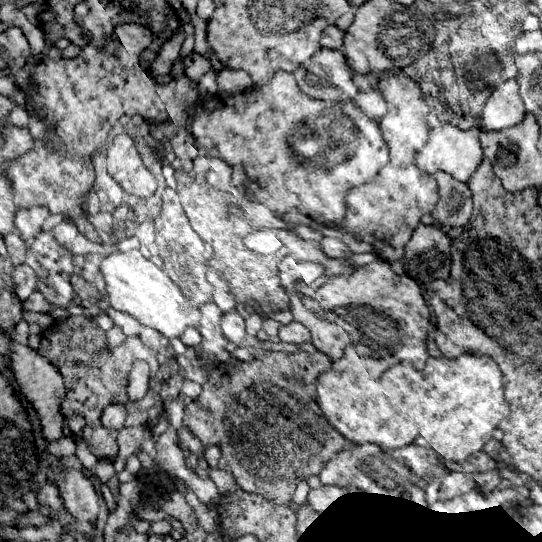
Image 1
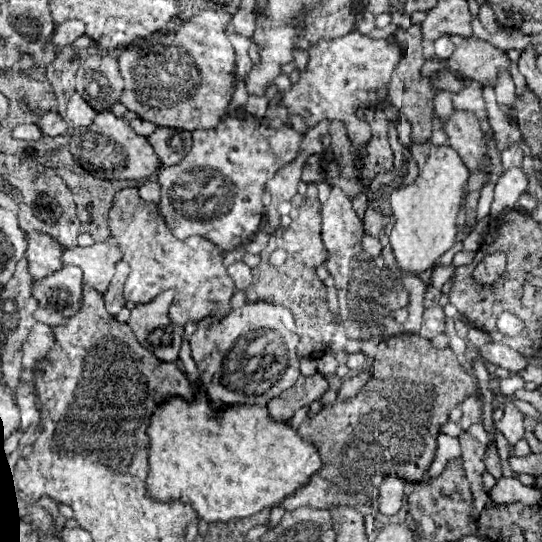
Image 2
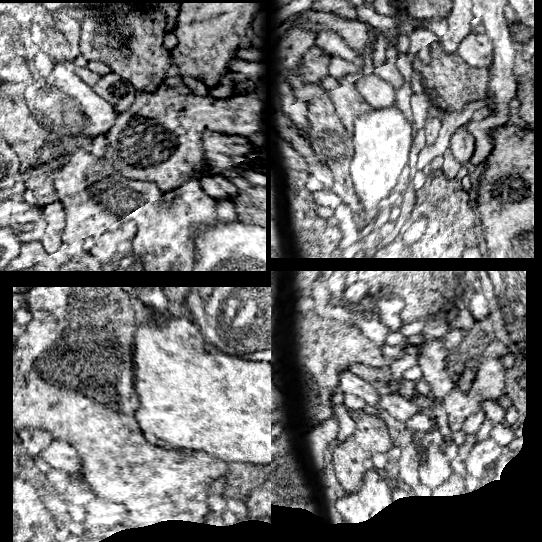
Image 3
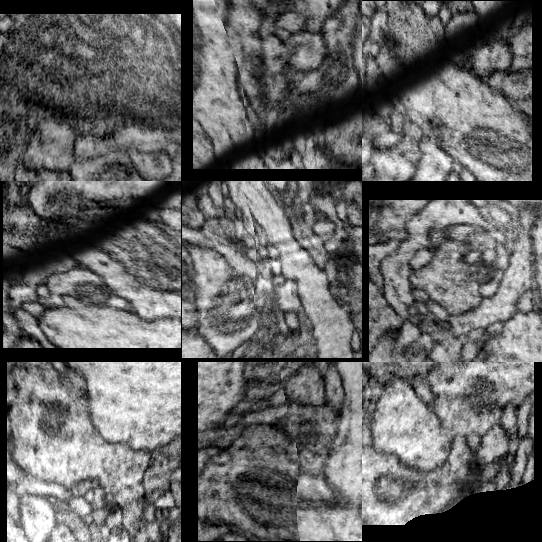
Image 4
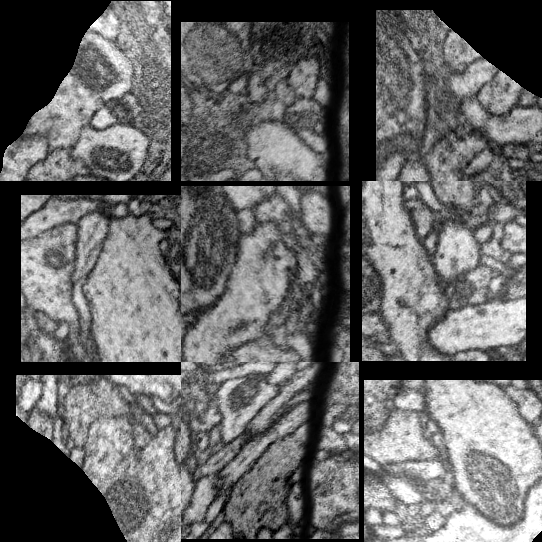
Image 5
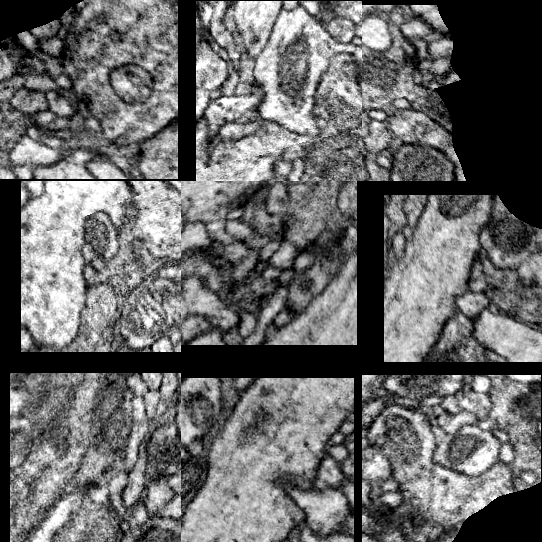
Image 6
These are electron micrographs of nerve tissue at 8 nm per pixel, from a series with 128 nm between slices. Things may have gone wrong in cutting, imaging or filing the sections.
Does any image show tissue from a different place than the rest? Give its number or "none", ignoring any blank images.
none

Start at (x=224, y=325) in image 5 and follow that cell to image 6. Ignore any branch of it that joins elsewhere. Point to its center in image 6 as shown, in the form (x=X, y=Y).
(x=192, y=299)

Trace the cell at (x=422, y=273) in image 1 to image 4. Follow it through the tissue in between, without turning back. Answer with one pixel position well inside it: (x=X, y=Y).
(x=82, y=285)

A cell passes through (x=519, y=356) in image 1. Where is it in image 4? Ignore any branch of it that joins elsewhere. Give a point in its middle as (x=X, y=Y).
(x=54, y=433)

